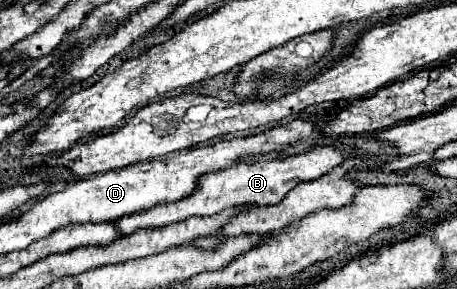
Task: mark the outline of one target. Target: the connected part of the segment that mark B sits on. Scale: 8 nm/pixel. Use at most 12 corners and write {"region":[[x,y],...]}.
{"region":[[313,147],[281,161],[239,163],[197,181],[175,203],[115,219],[127,237],[243,205],[275,205],[299,181],[351,155]]}

